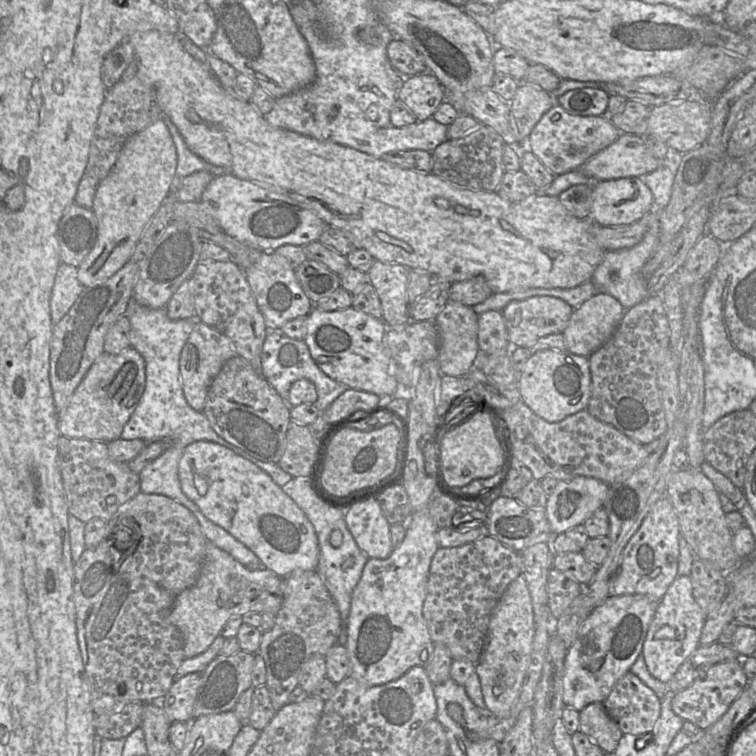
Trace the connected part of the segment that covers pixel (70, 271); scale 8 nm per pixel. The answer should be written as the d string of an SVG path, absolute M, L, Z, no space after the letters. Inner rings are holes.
M60 263L50 297L50 313L53 326L68 313L84 286L78 280L78 268Z

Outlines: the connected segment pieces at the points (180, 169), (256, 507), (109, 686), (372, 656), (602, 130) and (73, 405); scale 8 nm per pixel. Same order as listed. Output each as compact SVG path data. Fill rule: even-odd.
M162 114L162 119L172 136L176 148L176 180L183 179L185 176L188 176L197 171L207 171L213 176L220 176L229 173L225 167L210 164L194 154L187 147L178 128L171 121L171 119L164 114Z
M196 441L185 447L179 460L178 474L182 491L198 506L202 514L249 548L263 567L281 578L293 572L316 570L319 546L312 523L282 487L251 461L220 444Z
M139 492L139 494L132 498L107 523L108 539L102 540L94 548L86 548L79 560L74 563L73 600L76 607L77 638L89 682L91 704L95 716L113 713L131 702L159 702L172 686L174 676L186 657L184 655L182 633L174 624L171 623L170 610L177 595L183 590L191 587L198 579L205 557L205 548L207 543L207 539L202 533L200 524L192 512L175 500L160 494L146 494ZM135 522L138 523L138 526L141 529L142 540L139 542L138 537L136 550L123 562L113 562L113 554L111 557L110 548L113 545L113 541L111 540L112 534L118 531L123 525L136 528Z
M428 508L412 512L406 522L406 535L402 543L394 548L386 559L369 558L363 568L361 578L351 596L345 647L351 662L350 676L364 685L377 686L394 681L413 666L425 667L433 657L434 642L430 637L422 609L431 561L439 548L438 529Z
M555 103L533 128L524 148L530 150L554 176L558 176L579 169L590 157L611 145L620 133L607 114L603 116L575 116Z
M134 349L99 356L89 368L63 414L58 414L61 436L110 443L120 438L145 389L145 361Z

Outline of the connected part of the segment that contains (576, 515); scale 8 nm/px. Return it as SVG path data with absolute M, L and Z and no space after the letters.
M576 476L571 480L558 481L554 491L548 496L545 506L546 516L553 535L559 535L583 524L598 508L603 507L608 491L608 484L588 476Z

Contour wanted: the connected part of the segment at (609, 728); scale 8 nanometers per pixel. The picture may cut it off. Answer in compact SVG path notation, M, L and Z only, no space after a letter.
M590 703L579 711L579 731L605 753L611 753L617 748L623 734L603 703Z

